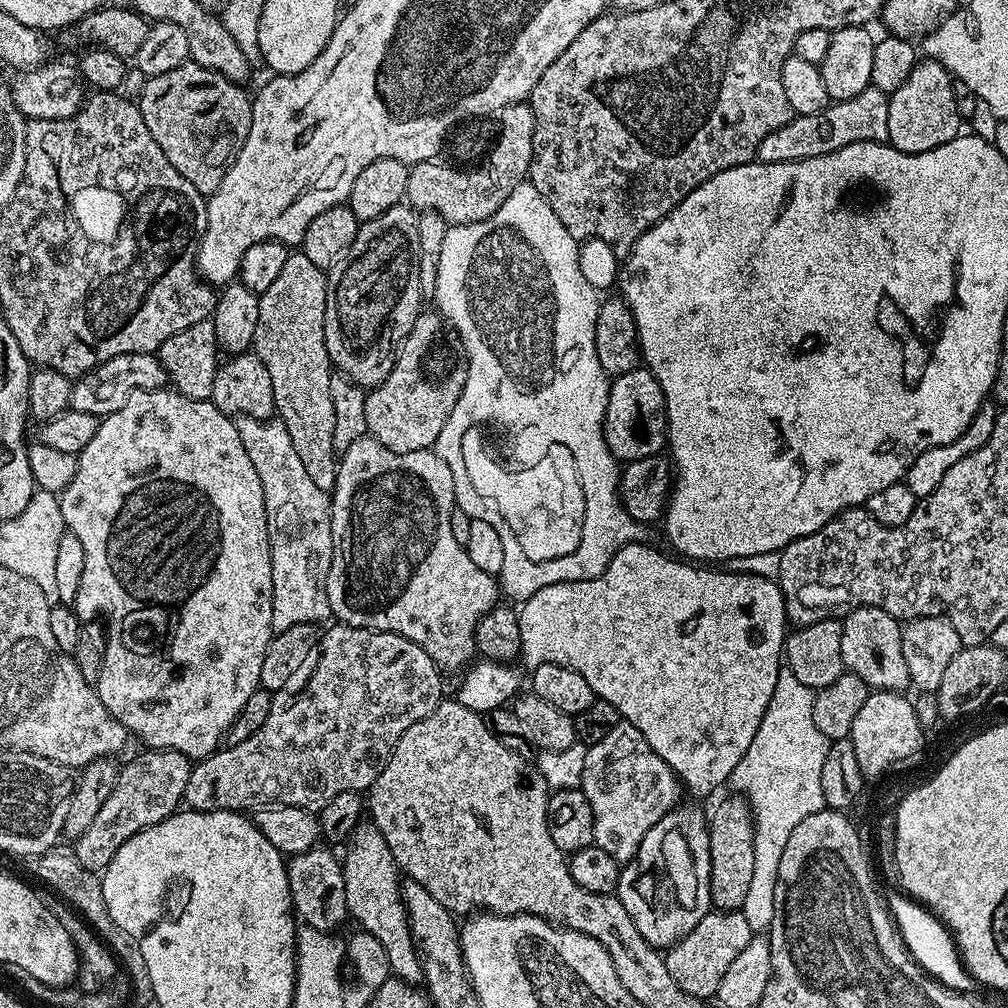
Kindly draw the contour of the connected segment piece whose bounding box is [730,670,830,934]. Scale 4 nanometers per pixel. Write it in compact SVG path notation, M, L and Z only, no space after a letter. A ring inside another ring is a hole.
M782 670L778 674L778 682L774 686L774 694L770 694L770 706L766 706L766 714L762 714L762 726L758 726L758 734L754 734L754 742L750 742L750 750L746 750L746 754L742 754L742 762L738 762L738 766L734 766L731 787L736 787L735 791L746 801L752 816L752 829L754 834L754 879L750 882L746 893L746 902L742 902L740 913L746 918L746 922L750 922L753 933L764 934L772 926L774 918L774 894L776 893L776 883L778 882L778 865L782 863L782 850L786 850L786 842L790 839L790 834L794 830L794 826L798 826L798 822L802 822L802 818L810 818L810 814L818 814L825 811L824 795L822 794L822 762L826 762L826 754L828 753L829 740L822 734L822 730L818 730L818 726L814 726L814 698L816 692L810 686L802 686L802 682L798 682L798 678L794 678L794 674L787 670Z

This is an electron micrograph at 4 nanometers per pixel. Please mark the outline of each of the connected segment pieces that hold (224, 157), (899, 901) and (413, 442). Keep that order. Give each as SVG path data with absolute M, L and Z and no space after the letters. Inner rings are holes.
M186 62L166 74L149 76L143 81L138 103L146 130L162 146L174 169L207 198L220 189L226 170L250 134L252 100L235 80L228 80L213 68Z
M895 891L887 893L886 896L889 915L913 960L945 988L953 989L961 994L969 993L969 989L975 987L976 982L972 979L968 969L963 966L959 948L956 946L951 932L937 919L935 913L928 911L922 904L912 900L905 893Z
M431 315L418 317L398 349L390 374L366 395L368 436L398 454L422 452L435 445L466 382L468 361L459 343L450 335L445 321Z

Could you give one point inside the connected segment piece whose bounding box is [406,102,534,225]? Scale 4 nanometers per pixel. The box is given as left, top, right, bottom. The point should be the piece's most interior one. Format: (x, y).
(457, 199)

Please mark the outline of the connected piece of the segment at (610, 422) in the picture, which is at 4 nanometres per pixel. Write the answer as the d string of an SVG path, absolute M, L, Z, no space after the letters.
M638 366L611 381L606 435L608 448L620 462L659 456L665 451L668 443L668 411L664 405L662 386L658 386L654 374L647 367Z

